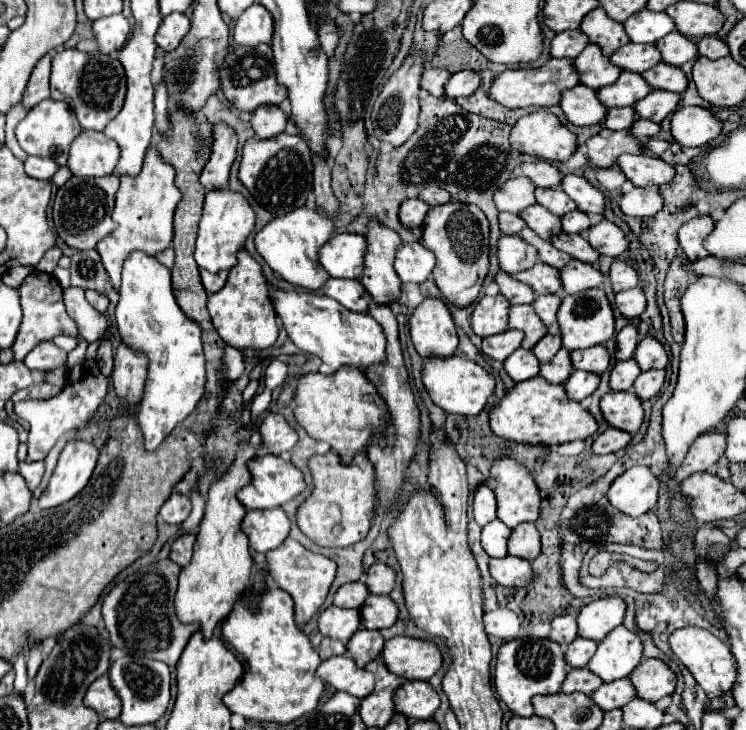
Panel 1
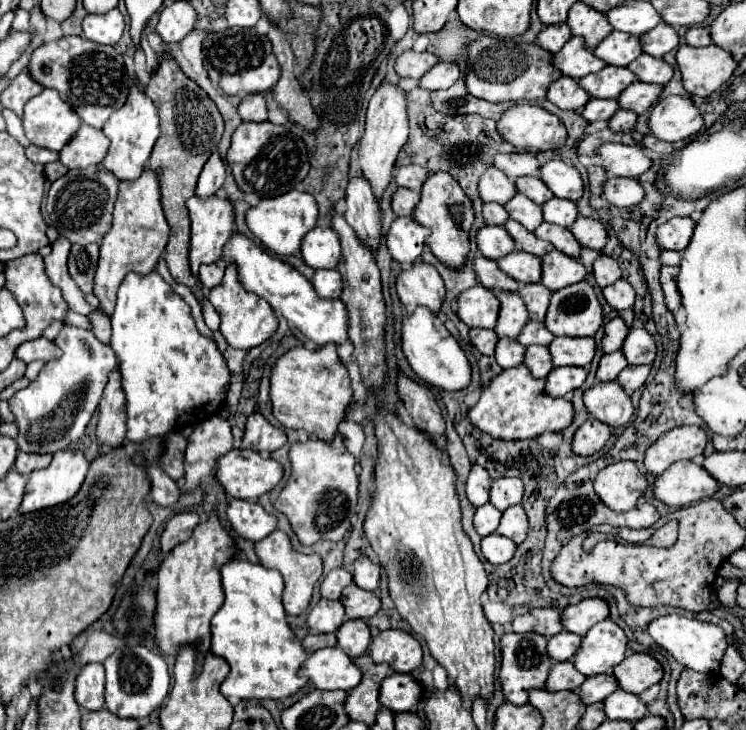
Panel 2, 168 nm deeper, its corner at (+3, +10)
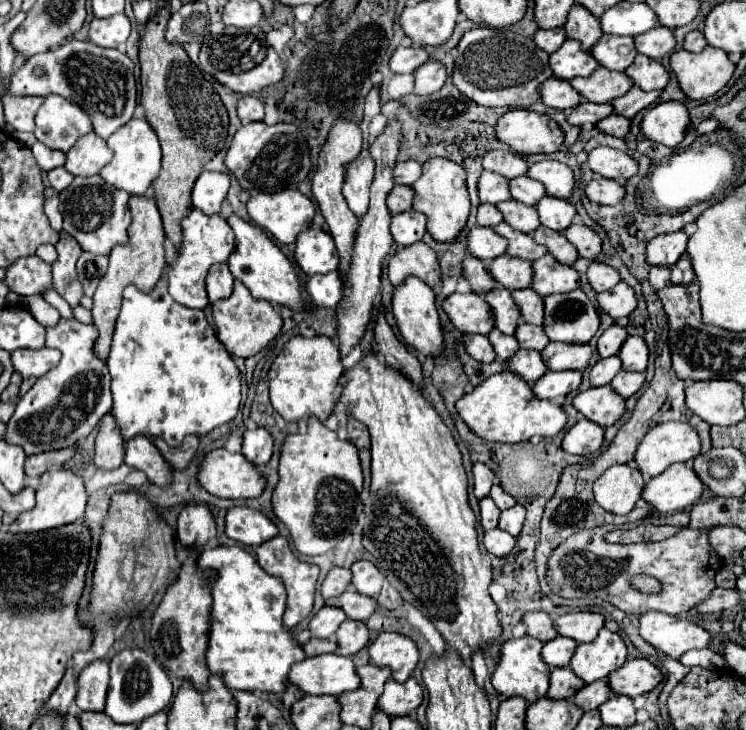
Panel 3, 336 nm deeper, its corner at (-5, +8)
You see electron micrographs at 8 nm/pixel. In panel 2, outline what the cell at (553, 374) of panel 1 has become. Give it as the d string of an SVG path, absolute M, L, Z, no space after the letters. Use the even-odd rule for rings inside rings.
M529 345L525 351L525 367L531 371L533 377L545 379L549 375L549 371L553 369L549 349L541 347L541 345Z

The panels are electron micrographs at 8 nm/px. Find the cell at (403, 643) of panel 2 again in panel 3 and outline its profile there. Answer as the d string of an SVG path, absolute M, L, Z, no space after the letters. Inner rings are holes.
M381 633L369 647L371 661L379 667L389 667L395 681L411 677L419 663L419 649L411 637L401 633Z

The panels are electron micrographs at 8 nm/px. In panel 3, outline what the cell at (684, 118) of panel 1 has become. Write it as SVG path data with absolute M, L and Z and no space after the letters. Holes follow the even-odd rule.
M683 101L657 103L649 107L643 117L643 135L667 147L677 147L685 139L689 127L691 115Z

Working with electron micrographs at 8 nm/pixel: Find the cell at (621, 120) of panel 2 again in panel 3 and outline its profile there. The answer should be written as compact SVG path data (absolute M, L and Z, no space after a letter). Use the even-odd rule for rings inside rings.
M617 113L605 117L601 123L597 123L597 129L599 131L609 133L613 137L625 137L629 133L629 127L631 127L631 121L627 117L617 115Z

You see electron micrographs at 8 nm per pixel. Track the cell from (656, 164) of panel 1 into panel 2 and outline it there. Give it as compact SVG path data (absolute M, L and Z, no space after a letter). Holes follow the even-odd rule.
M605 143L597 149L601 157L601 165L607 175L615 177L639 177L651 167L651 159L647 159L637 145L623 145L623 143Z

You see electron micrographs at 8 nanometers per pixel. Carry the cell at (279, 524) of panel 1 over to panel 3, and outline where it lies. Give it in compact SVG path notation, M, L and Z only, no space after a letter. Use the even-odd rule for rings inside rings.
M233 507L225 517L225 533L237 543L257 547L269 539L273 539L279 529L271 523L271 519L251 507Z

